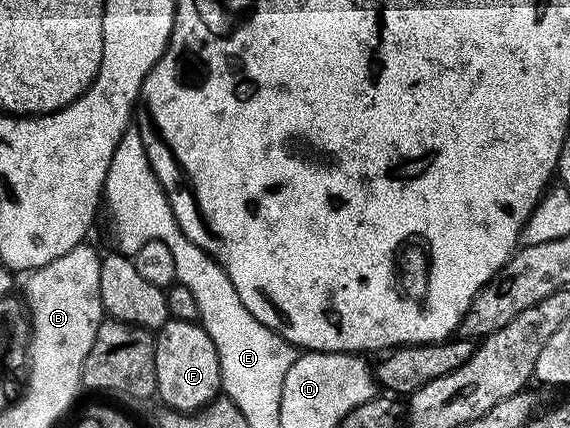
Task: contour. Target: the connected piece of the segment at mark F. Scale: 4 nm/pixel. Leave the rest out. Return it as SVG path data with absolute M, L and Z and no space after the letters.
M175 320L168 322L156 333L153 345L153 371L155 392L165 403L166 409L175 412L199 412L212 400L218 399L222 391L221 367L215 342L200 323L192 320Z

